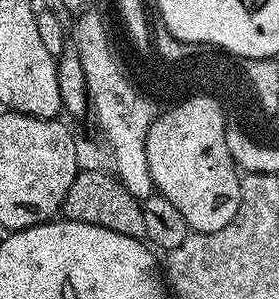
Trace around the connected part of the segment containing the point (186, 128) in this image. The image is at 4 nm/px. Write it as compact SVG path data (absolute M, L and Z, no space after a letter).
M193 100L153 123L145 139L145 151L154 190L171 199L171 204L179 210L179 215L187 219L192 232L219 231L219 227L227 227L227 223L235 219L241 198L239 166L232 157L230 134L221 137L221 113L217 113L217 105L213 105L212 101Z

